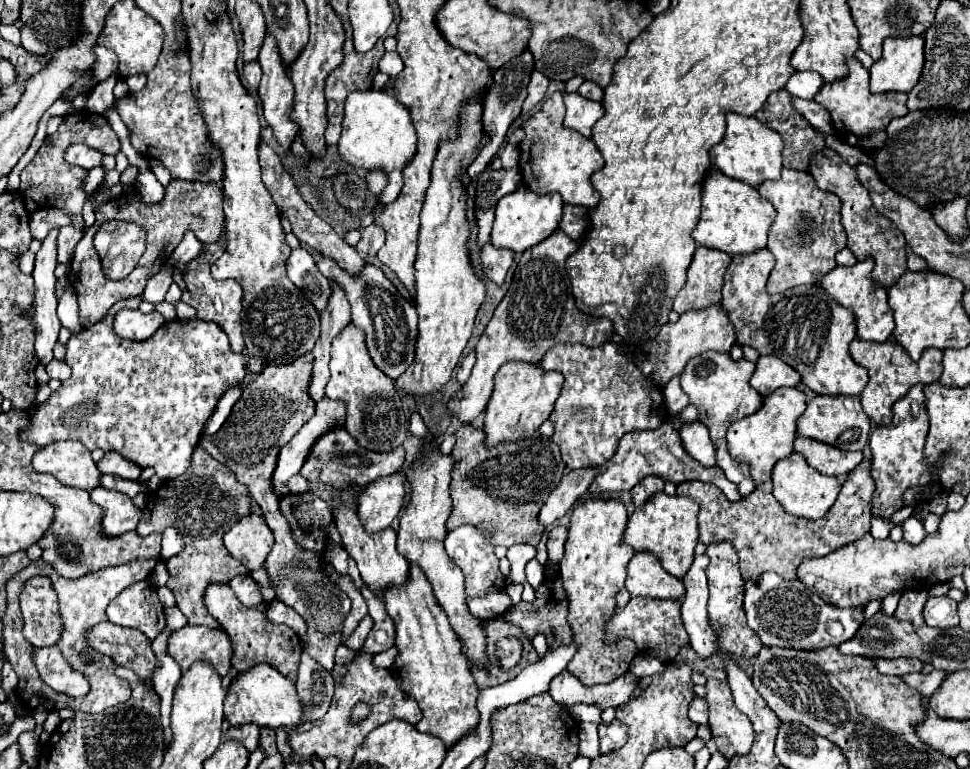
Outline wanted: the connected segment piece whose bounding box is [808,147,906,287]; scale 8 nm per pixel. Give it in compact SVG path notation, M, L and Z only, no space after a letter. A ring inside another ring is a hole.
M824 147L820 153L816 153L810 161L810 175L814 177L816 185L822 191L836 193L842 201L842 227L848 237L848 249L858 257L858 261L864 259L874 259L874 269L872 269L872 279L880 287L890 287L896 283L896 279L906 271L906 241L904 235L888 221L884 215L876 211L872 205L868 191L858 183L856 173L852 167L832 149Z

